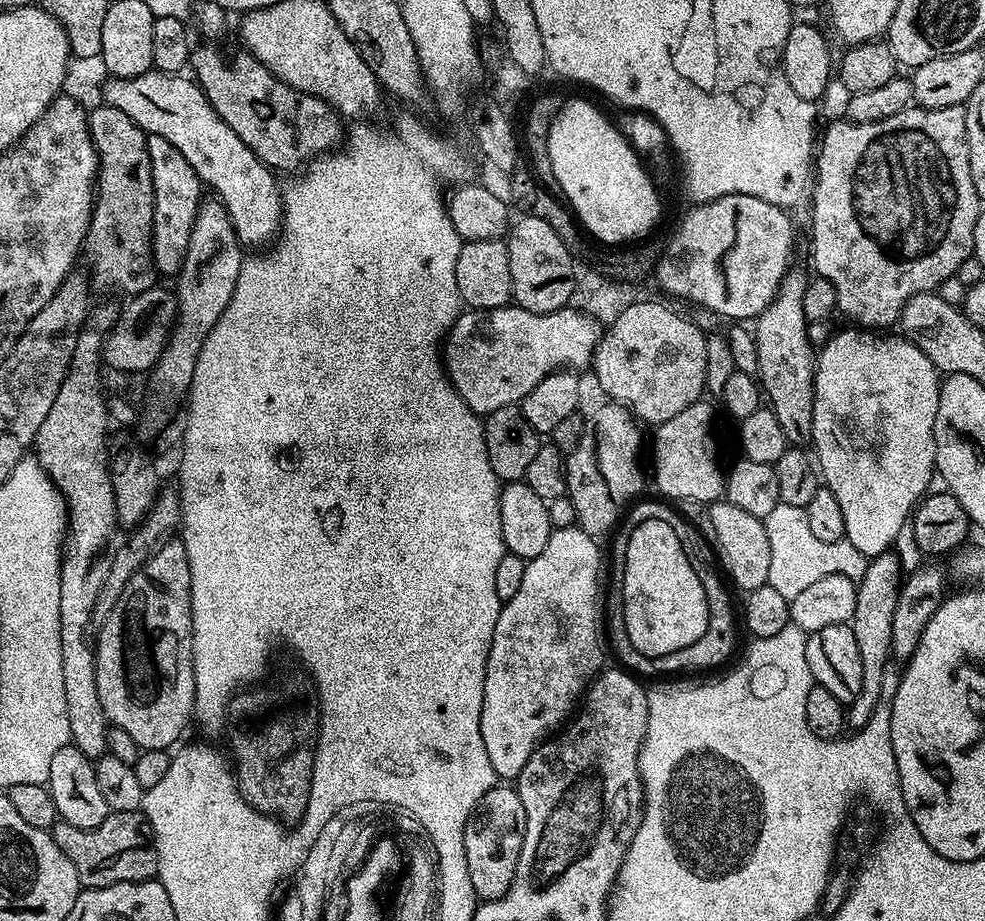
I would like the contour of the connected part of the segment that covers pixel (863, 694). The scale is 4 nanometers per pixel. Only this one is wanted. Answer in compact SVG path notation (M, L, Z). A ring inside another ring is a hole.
M889 550L868 561L866 572L856 585L856 609L850 621L854 638L858 642L858 654L862 658L862 686L858 698L846 708L846 724L849 729L859 730L870 722L870 714L878 711L882 678L892 655L892 631L894 630L894 606L898 606L898 594L902 583L902 569L895 551Z

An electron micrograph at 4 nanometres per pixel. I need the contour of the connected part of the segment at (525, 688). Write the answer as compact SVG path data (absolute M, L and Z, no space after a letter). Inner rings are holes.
M578 526L553 530L550 542L546 542L546 550L542 550L538 558L527 561L526 574L522 574L522 587L518 589L518 594L503 601L488 651L480 723L482 742L486 746L486 754L490 754L490 766L494 766L501 781L515 781L532 751L573 715L586 689L601 671L604 652L600 649L600 628L596 625L600 548L596 544L599 543L593 536Z

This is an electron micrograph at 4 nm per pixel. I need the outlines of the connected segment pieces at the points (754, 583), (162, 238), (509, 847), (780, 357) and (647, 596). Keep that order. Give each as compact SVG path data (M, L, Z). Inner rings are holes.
M726 498L712 501L707 505L706 512L708 512L708 524L712 527L710 540L714 545L714 556L723 575L729 581L732 579L744 594L758 590L758 586L767 584L770 574L770 538L766 538L763 519L741 510Z
M148 136L150 174L154 182L154 222L152 223L152 262L157 273L175 277L186 258L186 246L190 246L190 230L194 230L194 218L200 209L202 185L194 166L182 158L178 146L170 146L166 138Z
M497 786L482 794L464 827L466 870L470 870L470 886L481 901L497 900L506 894L517 869L518 854L522 854L525 830L526 810L522 810L522 798L518 798L515 787Z
M789 271L770 306L766 306L766 310L756 317L754 335L760 371L758 383L766 397L767 407L778 418L789 445L808 446L811 445L814 430L817 353L808 340L809 321L803 313L803 295L810 280L807 275L796 271Z
M650 518L627 533L624 542L624 632L640 656L674 654L706 634L706 590L678 542L670 522Z

